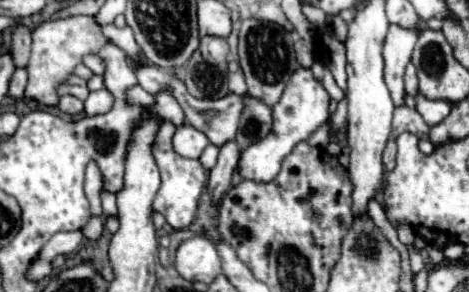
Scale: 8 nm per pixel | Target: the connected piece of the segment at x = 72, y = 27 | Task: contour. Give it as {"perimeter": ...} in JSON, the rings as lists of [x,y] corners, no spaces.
{"perimeter":[[[69,17],[69,19],[55,19],[41,23],[33,31],[31,59],[27,65],[29,83],[25,89],[25,101],[37,99],[45,107],[55,107],[59,103],[57,87],[73,75],[73,69],[83,61],[85,55],[99,53],[99,49],[107,43],[111,41],[107,41],[107,37],[101,33],[93,17]]]}

